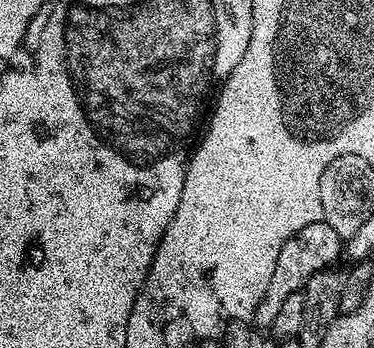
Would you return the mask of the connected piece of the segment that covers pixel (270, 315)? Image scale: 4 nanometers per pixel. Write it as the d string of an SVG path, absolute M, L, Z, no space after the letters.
M322 220L315 224L307 224L307 228L299 228L291 240L283 244L283 252L279 252L279 260L275 260L275 276L271 276L271 284L267 284L267 292L263 300L259 300L257 311L253 313L253 321L258 327L272 327L276 314L279 313L279 304L287 300L287 296L304 290L307 280L315 276L315 272L332 267L337 257L342 257L343 239Z

